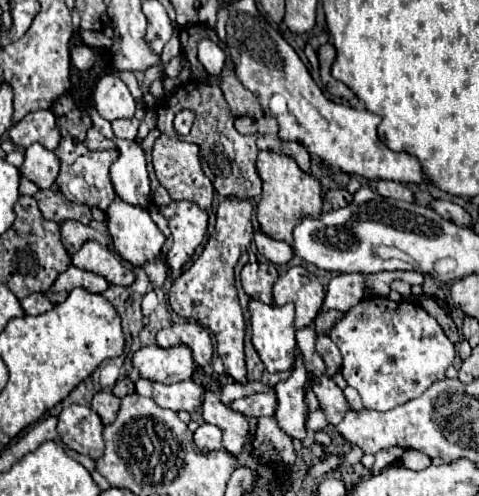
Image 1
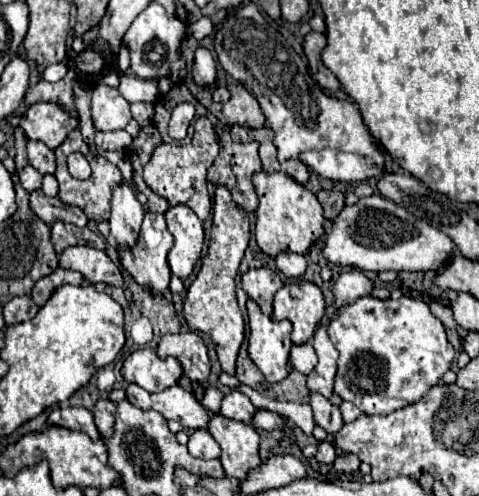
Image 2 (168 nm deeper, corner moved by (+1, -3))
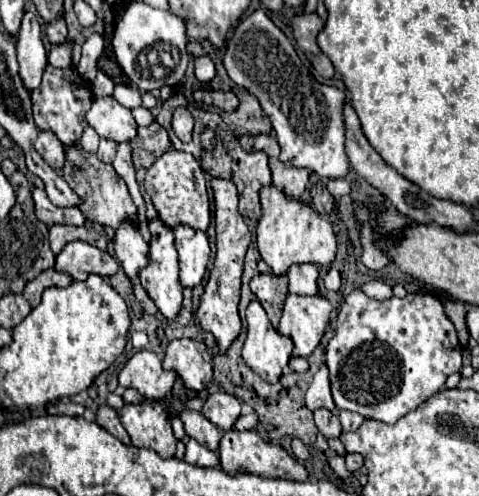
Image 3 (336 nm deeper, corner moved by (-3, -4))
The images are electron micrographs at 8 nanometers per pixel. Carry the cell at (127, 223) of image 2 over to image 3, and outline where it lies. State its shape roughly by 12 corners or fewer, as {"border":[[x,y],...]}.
{"border":[[132,219],[116,229],[114,251],[130,279],[148,265],[148,243]]}

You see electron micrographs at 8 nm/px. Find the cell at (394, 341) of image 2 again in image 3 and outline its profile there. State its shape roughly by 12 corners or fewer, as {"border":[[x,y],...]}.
{"border":[[356,289],[326,347],[338,409],[396,423],[462,371],[428,293]]}

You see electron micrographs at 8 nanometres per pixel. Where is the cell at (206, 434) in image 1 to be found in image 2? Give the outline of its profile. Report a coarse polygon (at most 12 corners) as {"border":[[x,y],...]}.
{"border":[[208,430],[190,434],[188,452],[194,458],[220,458],[220,446]]}

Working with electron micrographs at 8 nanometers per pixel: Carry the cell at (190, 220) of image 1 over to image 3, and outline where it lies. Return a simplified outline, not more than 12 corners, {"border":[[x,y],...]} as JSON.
{"border":[[172,227],[182,287],[200,285],[210,259],[208,235]]}

